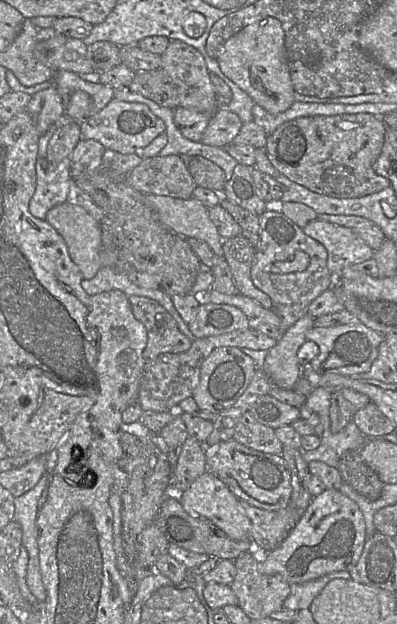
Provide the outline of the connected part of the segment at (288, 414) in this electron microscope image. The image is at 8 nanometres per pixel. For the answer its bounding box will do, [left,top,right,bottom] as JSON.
[249,394,301,429]

